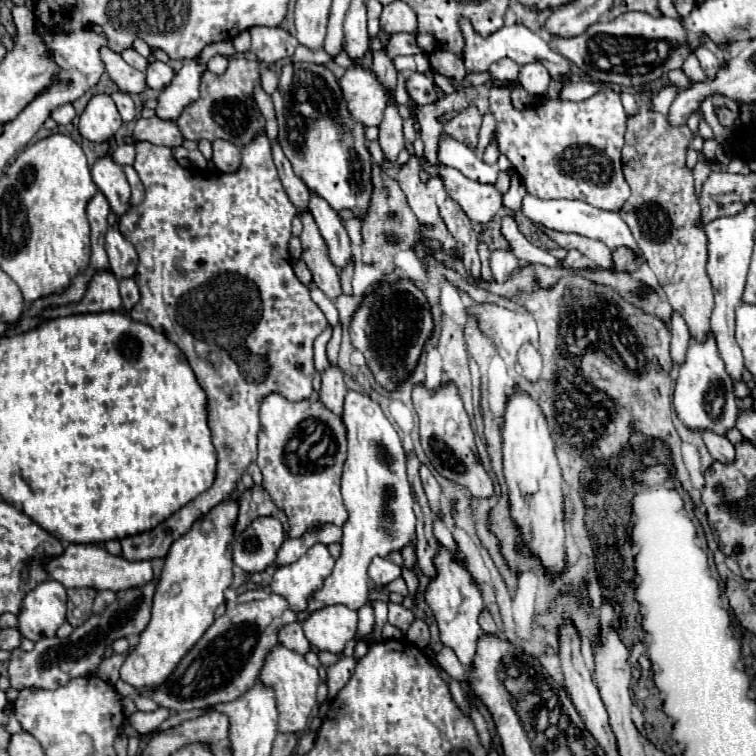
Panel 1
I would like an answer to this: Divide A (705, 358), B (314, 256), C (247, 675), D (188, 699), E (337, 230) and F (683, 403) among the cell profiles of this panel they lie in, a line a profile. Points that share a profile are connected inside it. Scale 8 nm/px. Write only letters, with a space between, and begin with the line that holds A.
A F
B
C D
E

